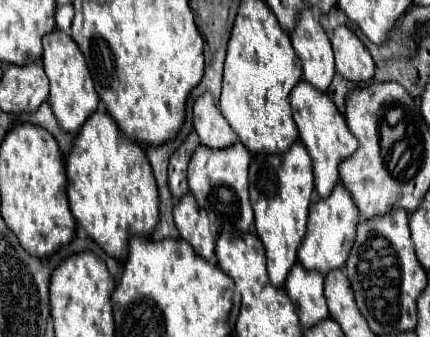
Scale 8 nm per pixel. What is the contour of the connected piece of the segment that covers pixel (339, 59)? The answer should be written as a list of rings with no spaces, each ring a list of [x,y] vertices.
[[[339,26],[331,38],[331,44],[335,50],[335,66],[339,74],[351,82],[367,82],[373,78],[375,62],[351,28]]]

